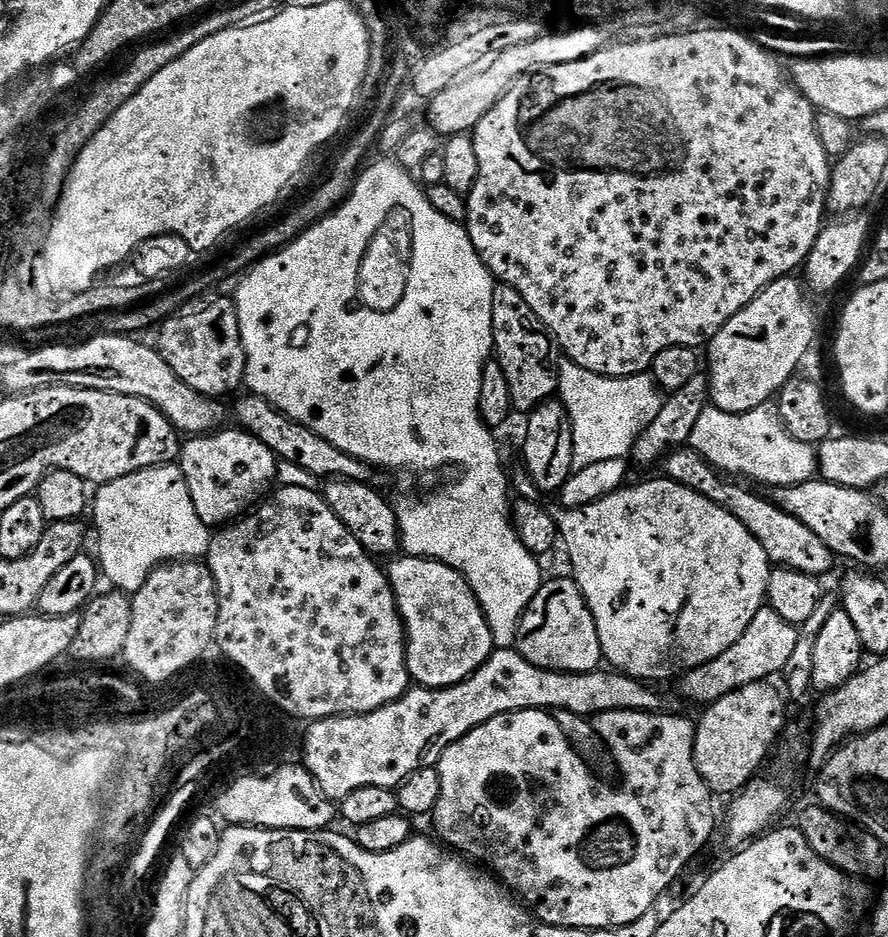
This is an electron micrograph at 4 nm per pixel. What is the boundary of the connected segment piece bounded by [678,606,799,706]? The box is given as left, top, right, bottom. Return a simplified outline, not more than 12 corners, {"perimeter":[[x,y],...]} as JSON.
{"perimeter":[[760,608],[726,654],[679,677],[707,706],[780,674],[797,625]]}

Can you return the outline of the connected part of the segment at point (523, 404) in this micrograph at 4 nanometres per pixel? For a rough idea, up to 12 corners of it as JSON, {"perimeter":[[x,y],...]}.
{"perimeter":[[510,286],[494,290],[494,359],[512,407],[559,390],[562,353]]}

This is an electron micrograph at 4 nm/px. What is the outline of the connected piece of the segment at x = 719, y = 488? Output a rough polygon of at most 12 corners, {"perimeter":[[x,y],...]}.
{"perimeter":[[691,450],[667,479],[701,492],[758,538],[769,565],[817,578],[830,546],[771,499],[725,478]]}

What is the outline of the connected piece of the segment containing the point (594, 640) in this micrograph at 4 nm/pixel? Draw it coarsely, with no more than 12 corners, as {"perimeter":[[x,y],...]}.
{"perimeter":[[545,579],[515,651],[551,672],[601,667],[575,580]]}

